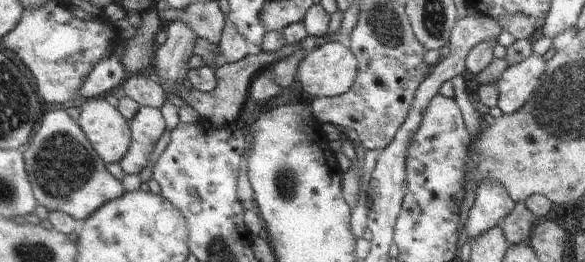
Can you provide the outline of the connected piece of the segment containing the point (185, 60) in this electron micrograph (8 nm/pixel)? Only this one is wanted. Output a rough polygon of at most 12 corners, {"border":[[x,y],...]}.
{"border":[[170,22],[153,68],[169,100],[171,86],[188,78],[199,36]]}

